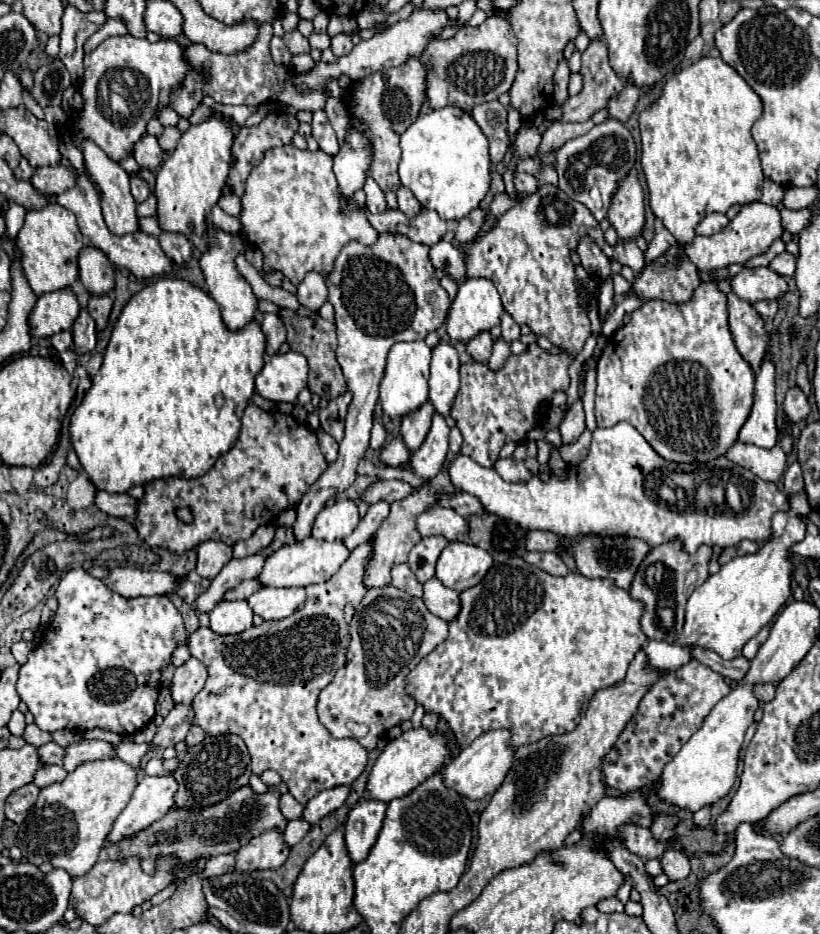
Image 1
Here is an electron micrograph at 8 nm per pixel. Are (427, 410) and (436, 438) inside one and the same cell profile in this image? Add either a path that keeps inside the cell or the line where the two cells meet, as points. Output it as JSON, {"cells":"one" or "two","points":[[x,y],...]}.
{"cells":"two","points":[[412,452],[418,450],[425,441],[431,429],[432,419],[436,411]]}

